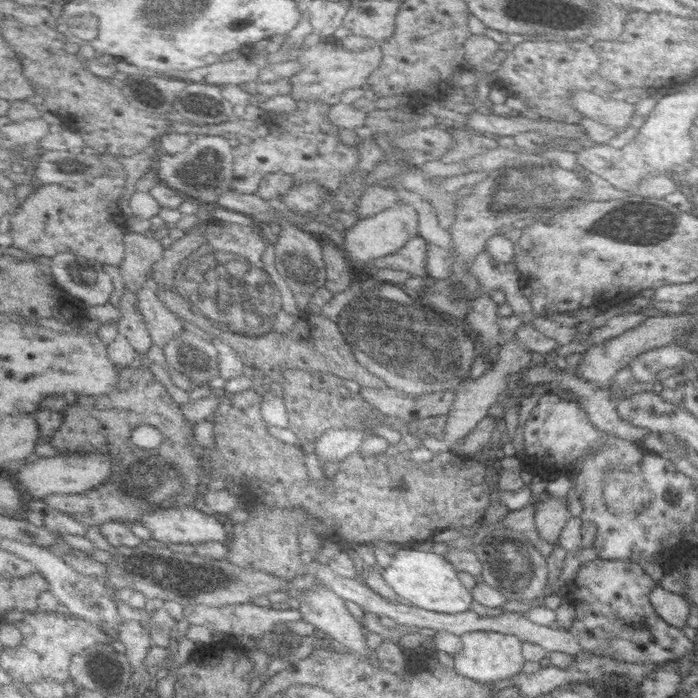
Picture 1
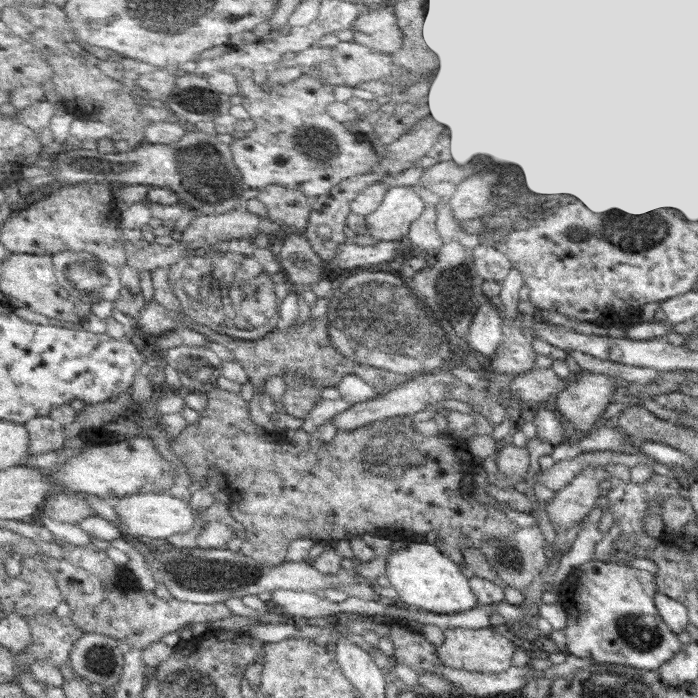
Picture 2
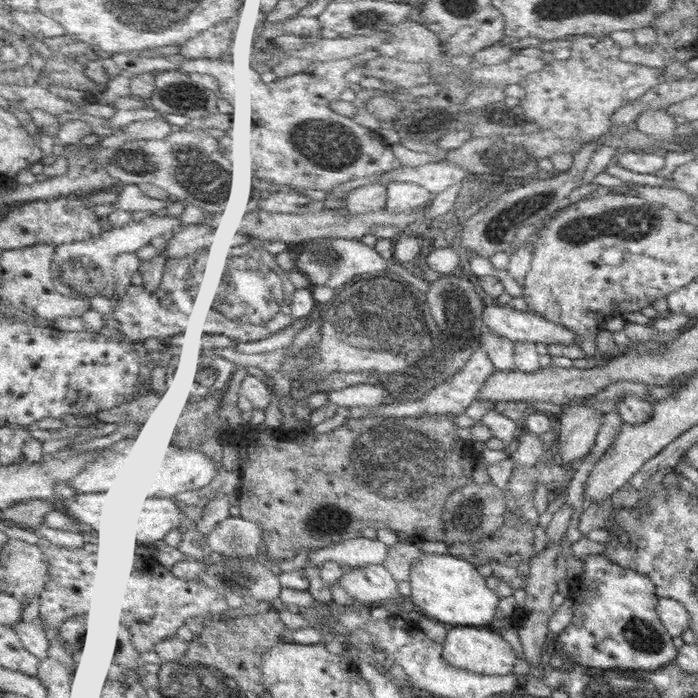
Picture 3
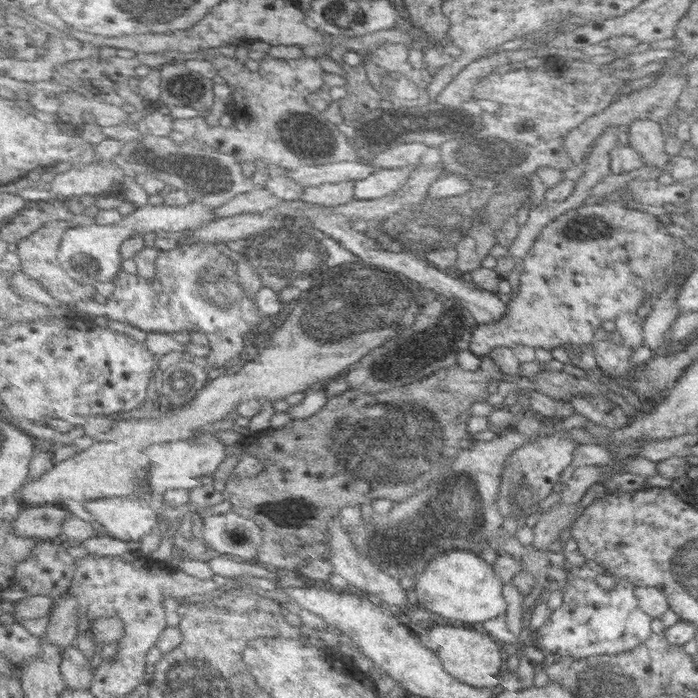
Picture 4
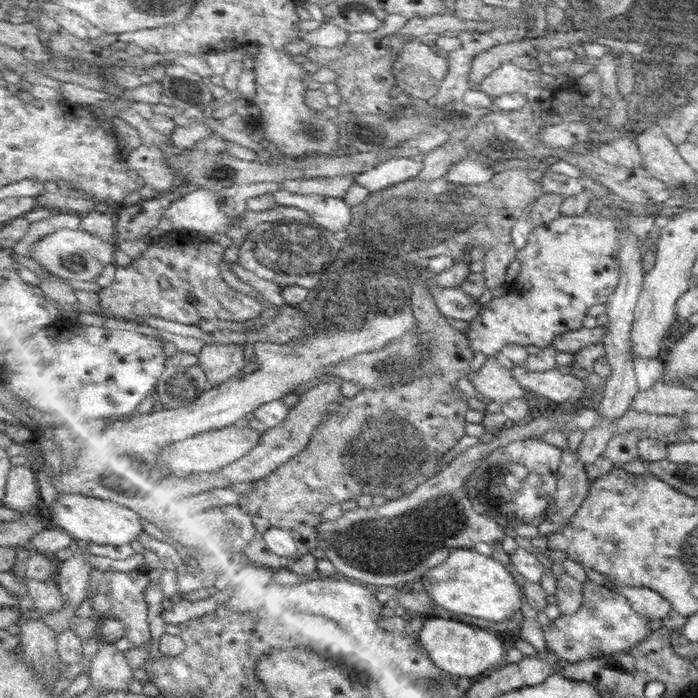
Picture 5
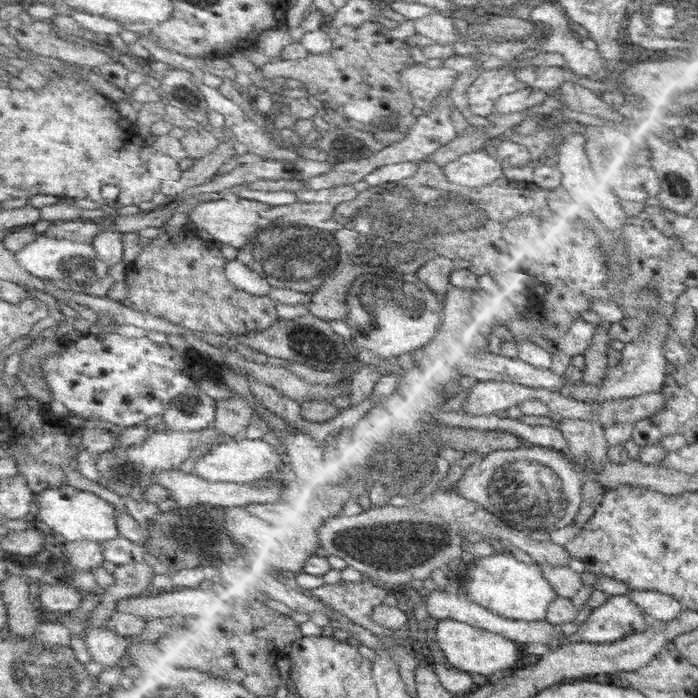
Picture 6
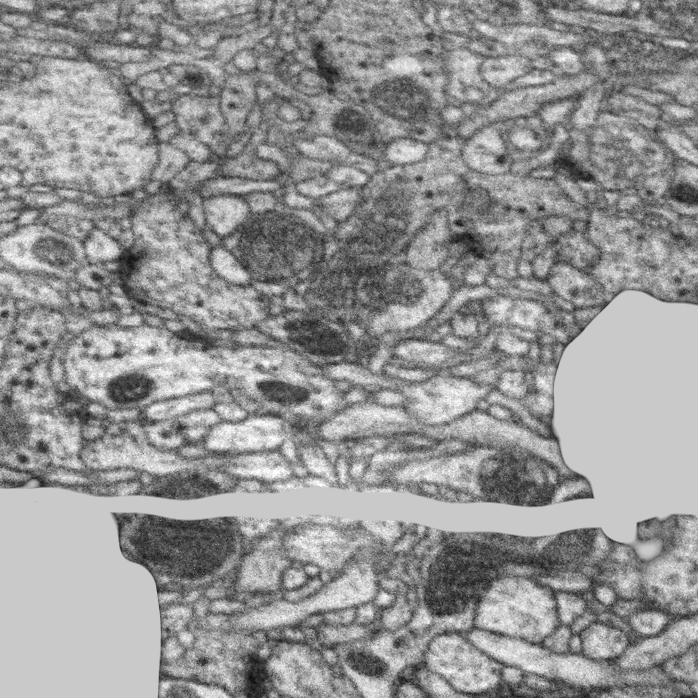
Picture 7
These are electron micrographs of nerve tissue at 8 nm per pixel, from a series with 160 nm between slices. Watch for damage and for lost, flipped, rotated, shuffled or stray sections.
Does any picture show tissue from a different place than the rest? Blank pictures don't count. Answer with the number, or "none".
none

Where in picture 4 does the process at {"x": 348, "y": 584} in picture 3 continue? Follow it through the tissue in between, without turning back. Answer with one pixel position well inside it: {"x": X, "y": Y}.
{"x": 356, "y": 572}

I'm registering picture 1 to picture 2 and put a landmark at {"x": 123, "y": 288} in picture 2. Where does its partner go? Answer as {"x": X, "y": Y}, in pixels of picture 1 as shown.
{"x": 122, "y": 285}

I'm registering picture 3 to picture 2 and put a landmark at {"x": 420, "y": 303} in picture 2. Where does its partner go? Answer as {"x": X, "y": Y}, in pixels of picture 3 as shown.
{"x": 427, "y": 307}

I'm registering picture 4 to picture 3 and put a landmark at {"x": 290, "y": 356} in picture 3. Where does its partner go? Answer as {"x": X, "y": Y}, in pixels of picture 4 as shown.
{"x": 263, "y": 356}

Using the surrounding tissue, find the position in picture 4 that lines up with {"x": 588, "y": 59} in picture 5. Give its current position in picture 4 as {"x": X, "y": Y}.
{"x": 584, "y": 57}

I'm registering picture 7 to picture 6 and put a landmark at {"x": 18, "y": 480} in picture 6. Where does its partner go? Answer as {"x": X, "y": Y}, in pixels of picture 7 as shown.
{"x": 18, "y": 472}

